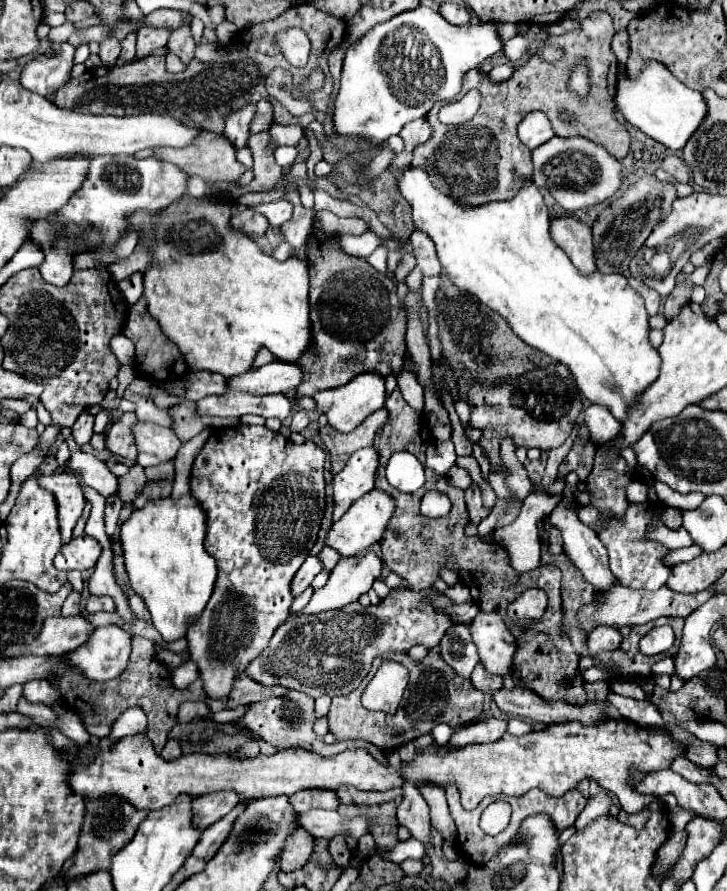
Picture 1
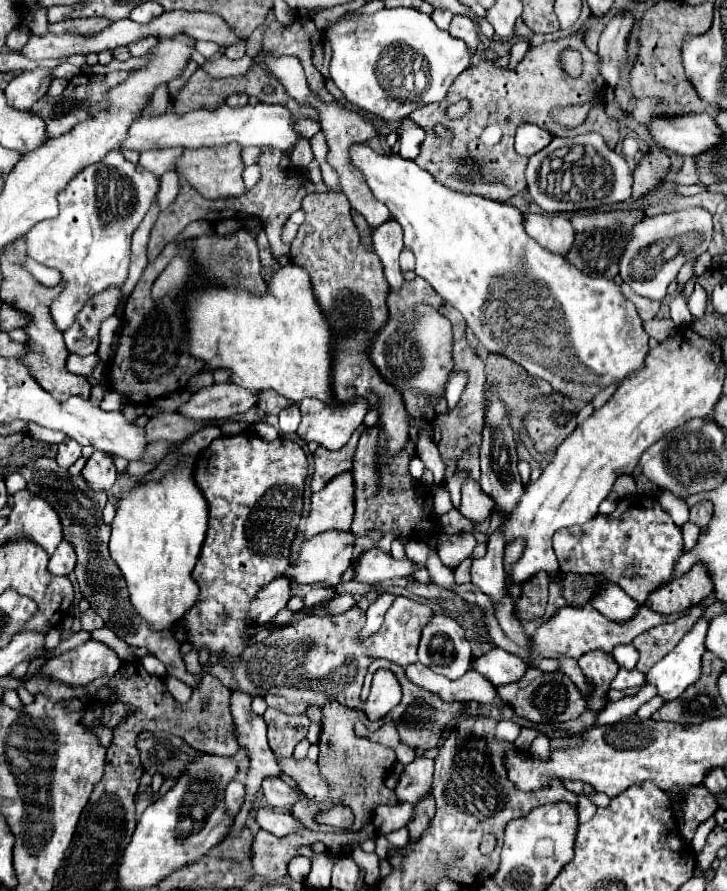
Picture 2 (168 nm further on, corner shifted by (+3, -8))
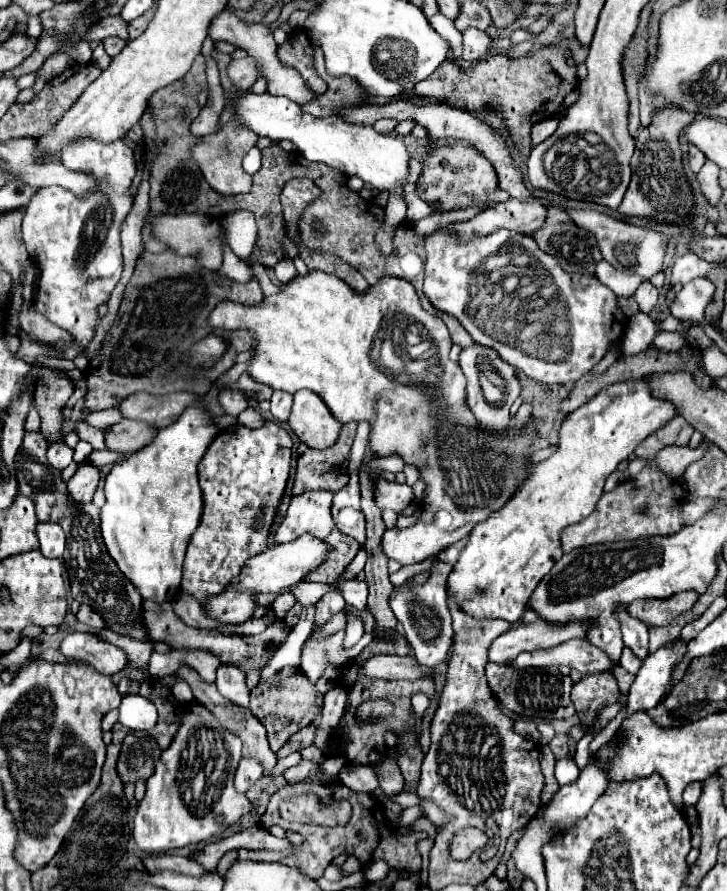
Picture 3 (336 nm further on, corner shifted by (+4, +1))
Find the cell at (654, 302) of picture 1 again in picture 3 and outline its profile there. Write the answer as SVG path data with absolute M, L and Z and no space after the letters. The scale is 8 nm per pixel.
M645 281L645 283L641 283L641 287L635 291L633 297L637 302L639 309L641 309L641 312L649 314L649 311L657 304L659 291L657 291L649 281Z

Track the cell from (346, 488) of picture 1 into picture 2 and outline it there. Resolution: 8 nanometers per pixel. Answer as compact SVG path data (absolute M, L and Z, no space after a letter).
M352 472L338 474L320 492L312 494L312 510L304 536L312 538L326 530L348 530L354 520L354 478Z

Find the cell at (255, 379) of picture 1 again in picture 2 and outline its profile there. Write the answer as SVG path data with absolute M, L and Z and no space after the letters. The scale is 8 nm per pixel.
M230 382L212 384L192 394L192 398L180 406L180 414L192 420L228 420L254 408L258 404L258 396L258 390L246 390Z

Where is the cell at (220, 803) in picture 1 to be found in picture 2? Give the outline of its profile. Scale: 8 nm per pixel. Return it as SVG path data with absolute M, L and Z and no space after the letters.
M232 780L232 782L226 786L226 794L224 794L224 806L226 806L226 812L228 812L230 816L238 814L242 802L244 802L244 784Z

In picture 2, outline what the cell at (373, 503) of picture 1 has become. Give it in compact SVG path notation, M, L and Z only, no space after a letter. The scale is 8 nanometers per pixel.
M330 530L330 532L322 532L310 540L304 542L302 550L300 550L300 558L298 562L294 562L294 566L286 572L286 578L294 580L294 582L302 582L302 584L318 584L318 582L326 582L330 586L336 586L342 578L342 574L352 566L352 558L354 558L354 532L352 530Z

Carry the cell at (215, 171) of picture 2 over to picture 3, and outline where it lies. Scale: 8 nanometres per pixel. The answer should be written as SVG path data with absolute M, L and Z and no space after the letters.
M229 109L223 111L221 115L223 127L213 133L207 135L203 141L199 141L193 147L193 159L199 163L203 177L207 179L207 183L221 195L239 195L239 193L249 193L251 189L251 175L247 175L241 167L241 161L245 157L245 153L255 147L257 143L257 135L251 129L241 129L241 125L233 125L233 113L229 113Z

